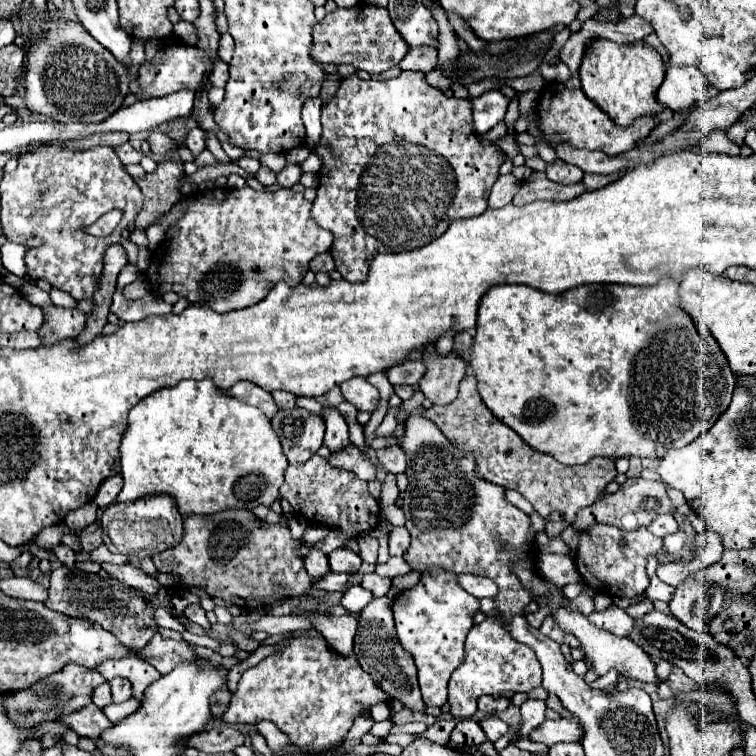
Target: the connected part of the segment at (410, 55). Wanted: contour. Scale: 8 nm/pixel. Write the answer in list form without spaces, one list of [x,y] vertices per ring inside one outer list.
[[[413,48],[407,52],[407,56],[399,62],[401,70],[411,70],[411,72],[431,72],[437,64],[437,52],[435,48]]]

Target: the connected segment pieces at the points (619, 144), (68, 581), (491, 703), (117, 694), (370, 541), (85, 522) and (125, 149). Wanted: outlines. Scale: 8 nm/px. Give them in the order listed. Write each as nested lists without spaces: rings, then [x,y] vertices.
[[[547,82],[539,94],[537,100],[537,118],[539,118],[539,130],[541,138],[545,144],[557,146],[561,142],[571,144],[573,148],[587,148],[587,150],[601,150],[609,156],[623,154],[631,148],[635,148],[637,140],[647,138],[649,132],[655,128],[655,118],[653,116],[641,116],[637,118],[631,126],[621,128],[611,118],[597,106],[593,104],[581,88],[567,88],[565,84],[559,82]]]
[[[59,566],[57,570],[51,572],[51,584],[47,592],[49,592],[45,600],[47,608],[73,618],[95,622],[109,630],[111,634],[115,634],[125,646],[133,650],[141,650],[157,632],[153,610],[147,604],[147,600],[143,600],[141,596],[137,596],[135,592],[131,592],[127,586],[113,578],[105,578],[101,574],[85,574],[79,572],[77,568]]]
[[[481,696],[479,698],[479,712],[485,716],[493,716],[495,712],[503,712],[509,706],[507,698],[491,698],[491,696]]]
[[[115,678],[111,680],[111,696],[115,704],[121,704],[131,698],[131,682],[125,678]]]
[[[370,531],[361,533],[356,541],[359,542],[359,556],[363,562],[375,564],[377,562],[377,550],[379,550],[379,542],[377,538]]]
[[[89,502],[85,506],[81,506],[79,510],[73,510],[67,514],[65,518],[65,526],[75,534],[75,536],[81,536],[83,528],[87,528],[89,524],[93,524],[97,518],[97,504],[95,502]]]
[[[115,146],[113,150],[115,150],[115,154],[119,156],[119,160],[121,160],[123,164],[139,164],[139,160],[141,160],[141,156],[143,156],[143,152],[133,150],[131,146]]]

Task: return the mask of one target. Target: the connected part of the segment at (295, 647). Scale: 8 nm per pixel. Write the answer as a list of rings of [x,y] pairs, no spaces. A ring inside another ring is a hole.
[[[297,630],[279,642],[275,654],[241,676],[222,719],[232,724],[271,720],[299,748],[327,748],[343,740],[359,714],[367,714],[375,704],[387,700],[391,698],[363,672],[355,654],[343,656],[329,648],[321,634],[311,636],[309,630]]]

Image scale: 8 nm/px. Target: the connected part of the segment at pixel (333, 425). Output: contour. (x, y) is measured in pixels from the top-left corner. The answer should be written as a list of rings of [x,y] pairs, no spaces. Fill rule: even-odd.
[[[325,408],[325,440],[323,444],[331,450],[331,452],[341,452],[345,450],[351,442],[349,442],[349,432],[347,432],[347,422],[345,418],[335,410],[335,408]]]

